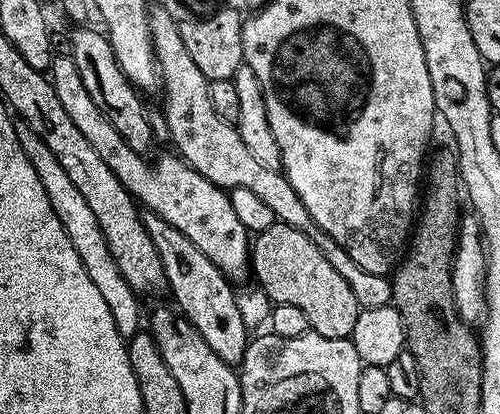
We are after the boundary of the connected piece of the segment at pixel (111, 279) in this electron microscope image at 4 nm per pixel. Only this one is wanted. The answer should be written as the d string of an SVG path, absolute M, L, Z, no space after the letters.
M18 122L16 124L19 145L35 165L35 173L39 173L39 181L43 181L43 189L47 193L47 201L51 201L51 209L55 209L55 217L59 217L59 225L67 229L67 237L71 237L71 245L75 245L75 253L79 253L79 261L83 261L83 269L87 269L87 277L91 277L95 289L107 301L107 309L111 309L111 318L115 320L115 329L119 329L121 338L128 340L136 335L143 327L143 311L141 315L141 303L139 295L133 291L131 285L123 279L119 266L115 265L115 257L111 257L111 249L107 249L107 241L103 237L103 229L99 229L99 221L95 218L93 210L87 206L87 201L79 189L67 177L63 165L59 165L59 157L39 141L39 137L27 124Z

